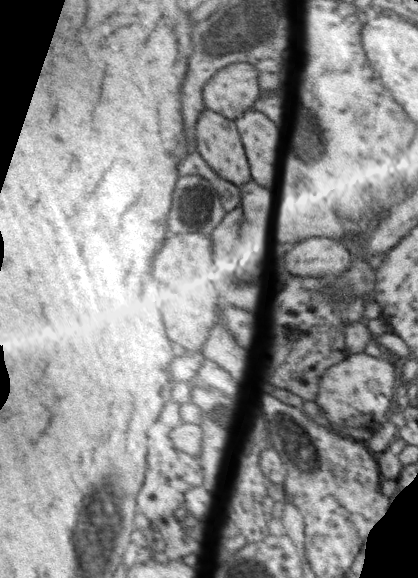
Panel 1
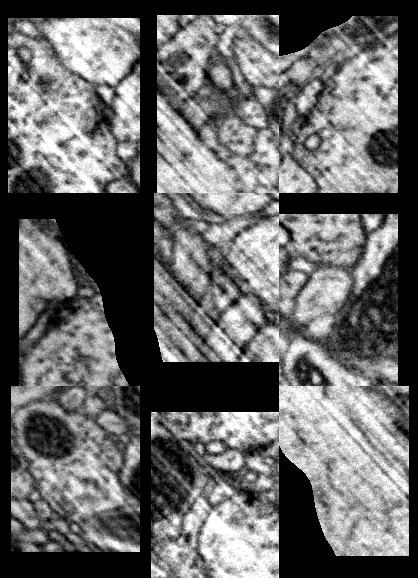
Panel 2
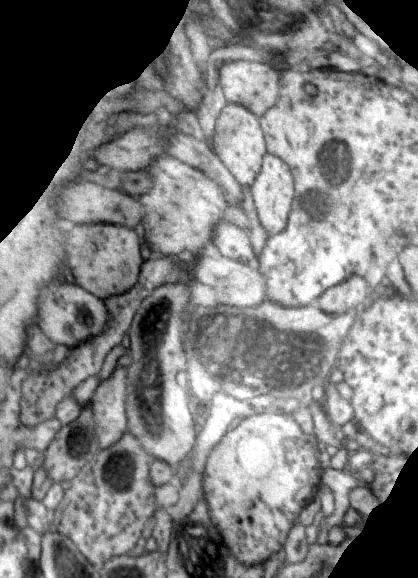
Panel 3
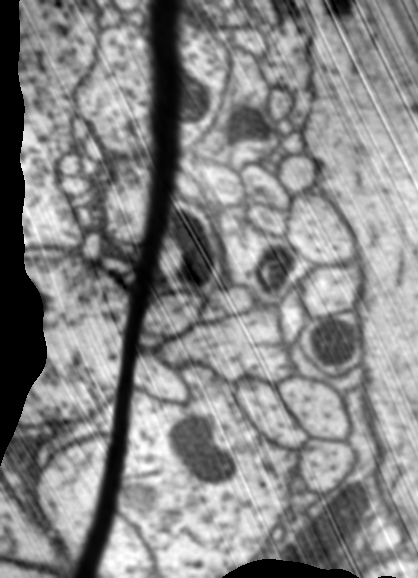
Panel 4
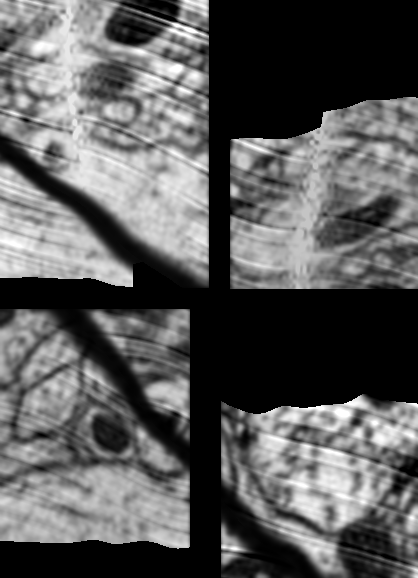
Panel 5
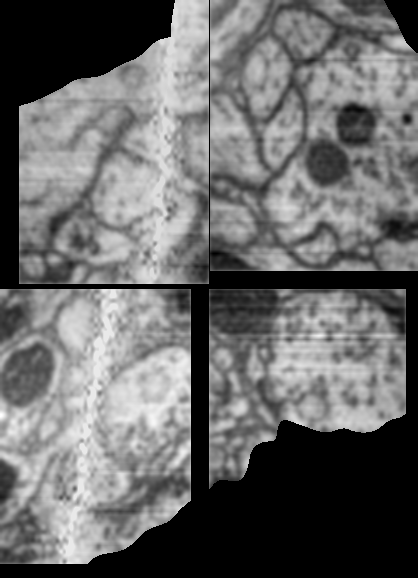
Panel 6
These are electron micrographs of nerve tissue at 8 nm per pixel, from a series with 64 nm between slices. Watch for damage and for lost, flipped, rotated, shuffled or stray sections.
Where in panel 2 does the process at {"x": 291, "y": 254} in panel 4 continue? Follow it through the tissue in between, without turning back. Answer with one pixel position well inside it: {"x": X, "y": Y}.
{"x": 321, "y": 381}

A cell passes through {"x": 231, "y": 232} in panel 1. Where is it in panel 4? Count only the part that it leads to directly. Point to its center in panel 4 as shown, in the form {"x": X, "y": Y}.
{"x": 291, "y": 312}

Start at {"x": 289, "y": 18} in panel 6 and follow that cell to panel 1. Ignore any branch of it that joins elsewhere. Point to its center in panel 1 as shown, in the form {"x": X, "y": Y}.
{"x": 233, "y": 90}

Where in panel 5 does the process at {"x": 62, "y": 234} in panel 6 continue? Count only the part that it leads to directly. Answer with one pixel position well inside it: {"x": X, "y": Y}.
{"x": 47, "y": 148}

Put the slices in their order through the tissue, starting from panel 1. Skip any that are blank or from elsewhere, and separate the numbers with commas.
1, 4, 5, 6, 2, 3

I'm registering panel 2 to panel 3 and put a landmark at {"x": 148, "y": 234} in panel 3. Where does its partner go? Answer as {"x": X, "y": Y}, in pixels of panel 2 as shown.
{"x": 269, "y": 313}

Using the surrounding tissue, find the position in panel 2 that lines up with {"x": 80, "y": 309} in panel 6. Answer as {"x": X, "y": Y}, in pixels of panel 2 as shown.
{"x": 273, "y": 30}

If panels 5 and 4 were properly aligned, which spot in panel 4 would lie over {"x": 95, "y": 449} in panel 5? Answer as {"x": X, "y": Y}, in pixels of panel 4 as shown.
{"x": 358, "y": 356}

